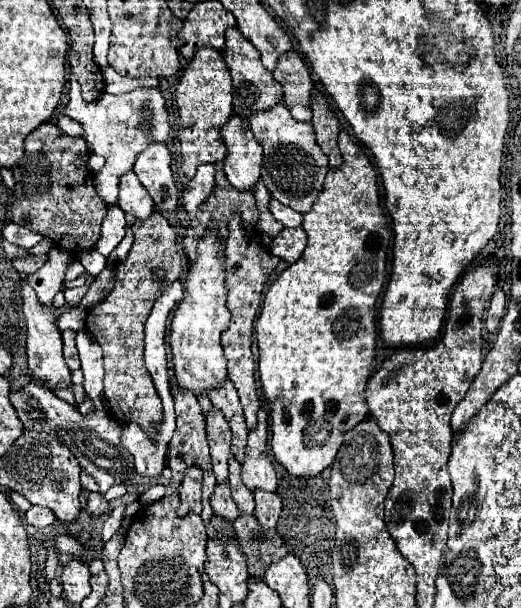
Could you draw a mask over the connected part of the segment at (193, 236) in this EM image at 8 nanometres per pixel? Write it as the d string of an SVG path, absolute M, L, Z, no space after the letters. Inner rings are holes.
M219 165L219 171L215 173L215 191L207 197L207 201L199 207L195 219L191 219L191 227L187 231L187 237L183 241L185 255L189 261L195 259L197 243L203 237L207 229L219 229L223 235L223 241L227 239L227 221L233 211L243 215L243 225L255 225L259 219L259 211L255 207L255 197L251 191L235 191L231 183L227 183L225 171Z

